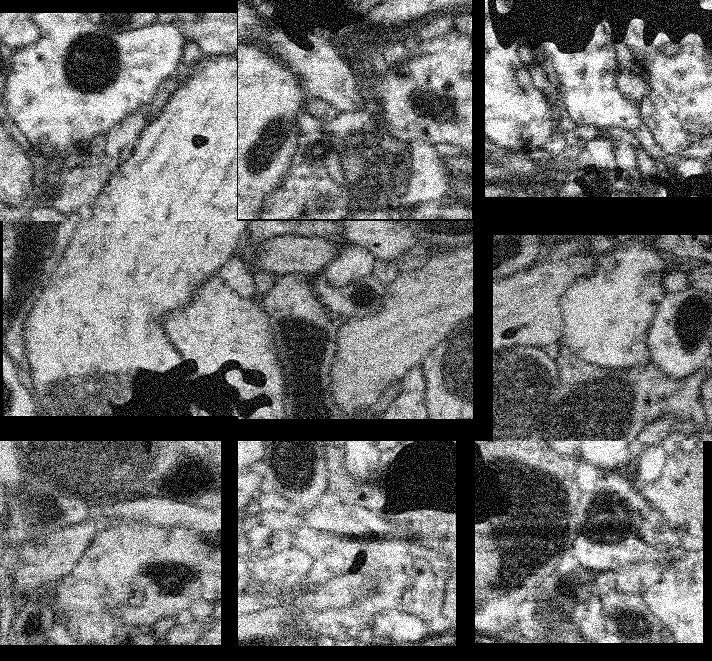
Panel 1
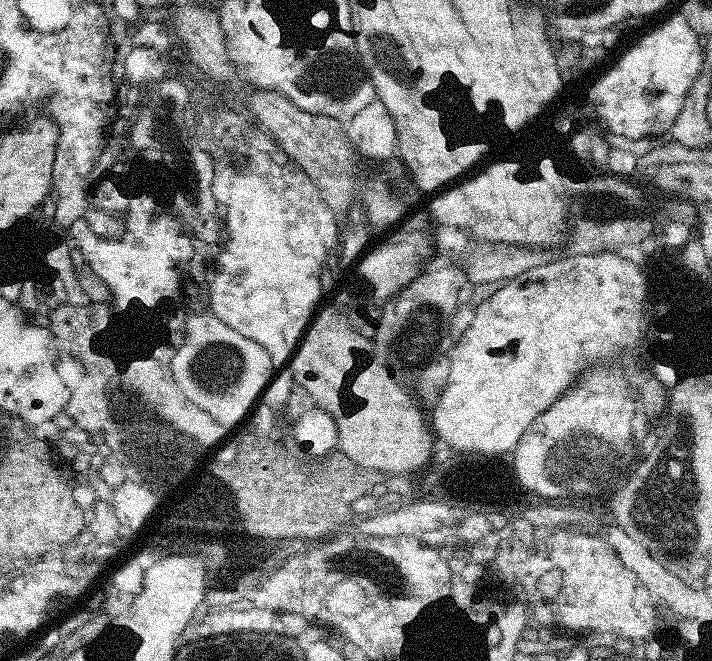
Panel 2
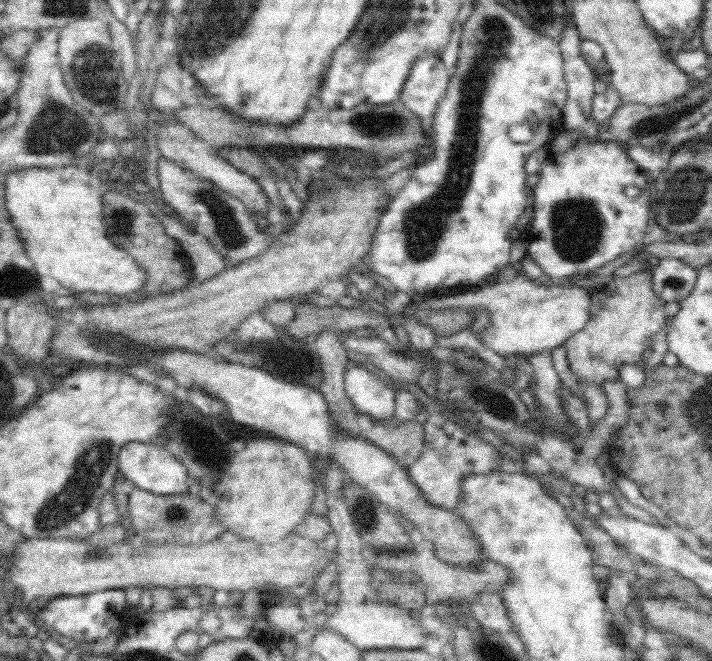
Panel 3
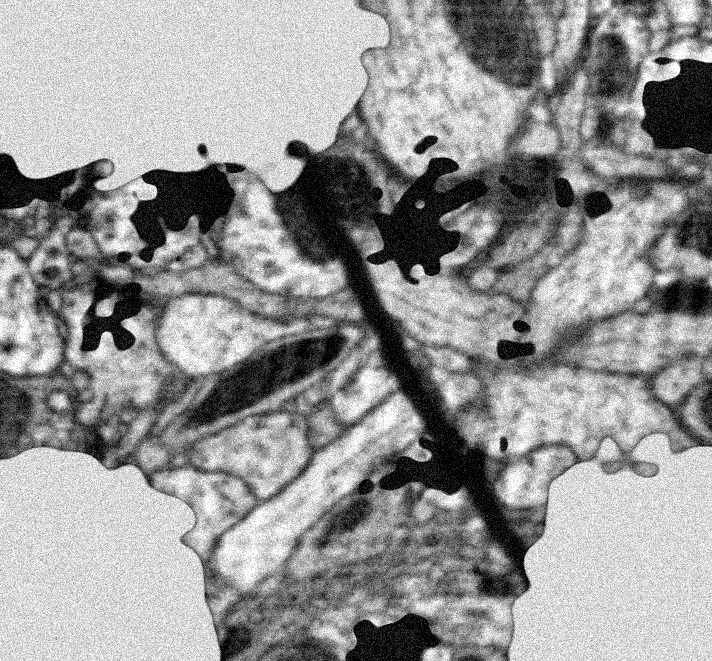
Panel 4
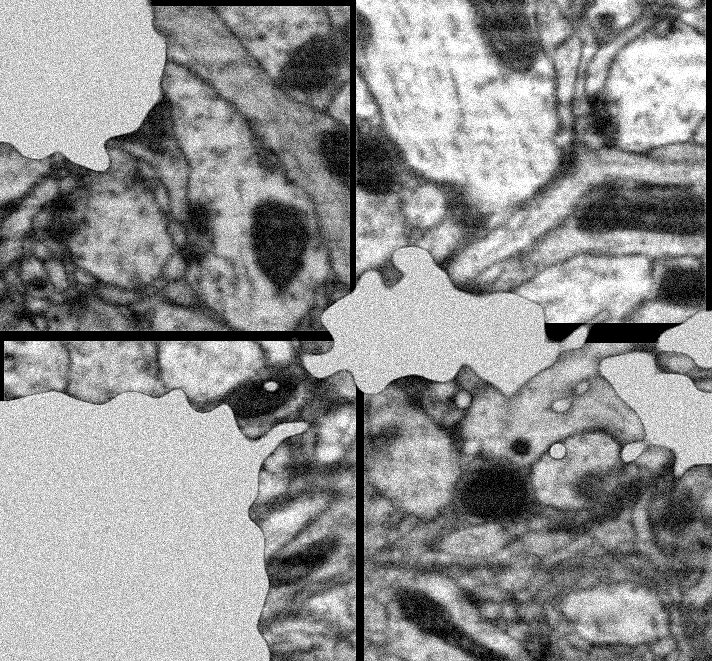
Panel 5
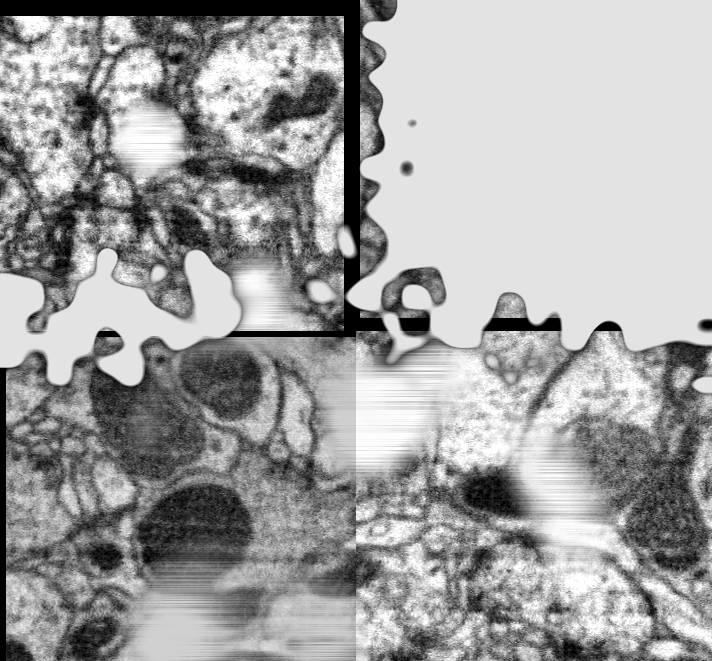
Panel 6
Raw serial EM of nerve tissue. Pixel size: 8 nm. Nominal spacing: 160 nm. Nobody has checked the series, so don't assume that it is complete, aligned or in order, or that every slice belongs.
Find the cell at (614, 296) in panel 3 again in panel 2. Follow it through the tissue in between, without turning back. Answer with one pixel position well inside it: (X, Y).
(129, 396)

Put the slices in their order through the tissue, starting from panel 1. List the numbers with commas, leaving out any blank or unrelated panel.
1, 6, 2, 5, 4, 3

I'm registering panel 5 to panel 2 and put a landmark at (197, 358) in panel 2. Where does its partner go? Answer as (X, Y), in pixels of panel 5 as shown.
(189, 357)

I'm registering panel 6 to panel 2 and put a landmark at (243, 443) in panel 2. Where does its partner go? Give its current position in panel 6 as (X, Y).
(261, 461)

